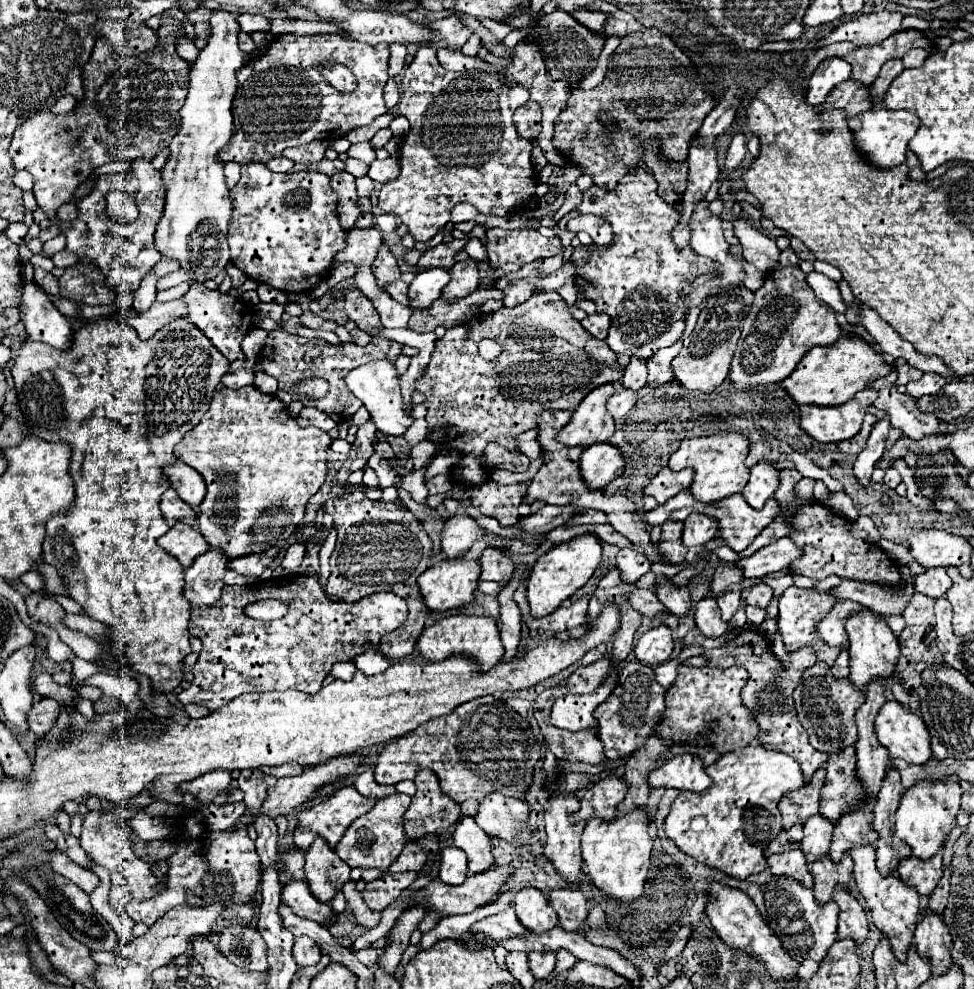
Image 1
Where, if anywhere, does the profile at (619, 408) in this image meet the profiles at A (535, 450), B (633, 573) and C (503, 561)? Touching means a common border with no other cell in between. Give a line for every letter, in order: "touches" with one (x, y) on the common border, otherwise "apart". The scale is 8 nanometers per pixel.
A: apart
B: apart
C: apart

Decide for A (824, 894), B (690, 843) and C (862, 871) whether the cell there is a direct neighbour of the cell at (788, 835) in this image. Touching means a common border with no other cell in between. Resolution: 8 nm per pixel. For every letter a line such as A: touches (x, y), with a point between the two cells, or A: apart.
A: apart
B: touches (774, 837)
C: apart

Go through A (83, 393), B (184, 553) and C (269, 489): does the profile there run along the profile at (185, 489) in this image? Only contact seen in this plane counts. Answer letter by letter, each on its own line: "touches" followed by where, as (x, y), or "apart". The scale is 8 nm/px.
A: touches (165, 473)
B: apart
C: touches (201, 476)

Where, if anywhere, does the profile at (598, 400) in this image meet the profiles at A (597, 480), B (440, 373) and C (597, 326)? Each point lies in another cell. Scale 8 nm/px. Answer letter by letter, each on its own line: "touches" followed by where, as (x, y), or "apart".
A: touches (596, 442)
B: touches (589, 392)
C: apart

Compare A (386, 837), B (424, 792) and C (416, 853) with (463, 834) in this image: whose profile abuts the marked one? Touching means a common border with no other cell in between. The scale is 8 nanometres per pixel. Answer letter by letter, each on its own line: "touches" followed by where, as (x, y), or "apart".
A: apart
B: touches (455, 824)
C: apart

